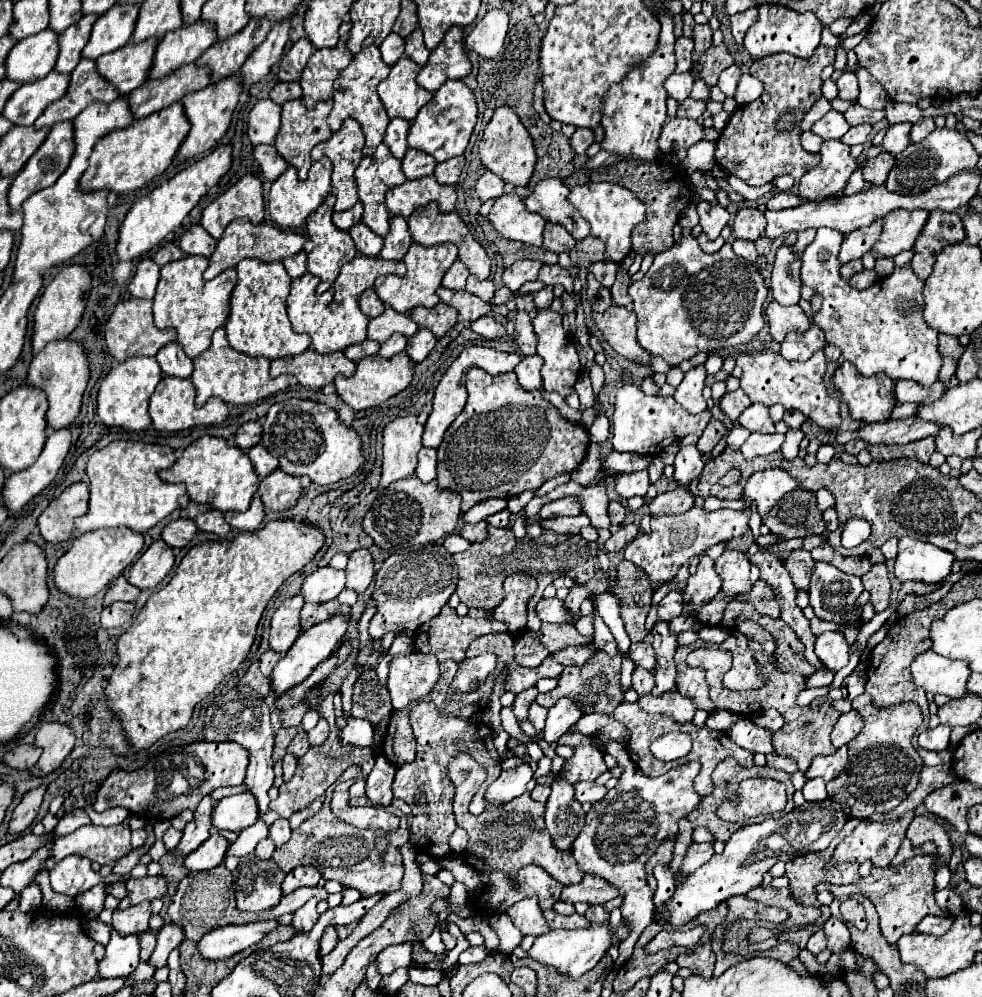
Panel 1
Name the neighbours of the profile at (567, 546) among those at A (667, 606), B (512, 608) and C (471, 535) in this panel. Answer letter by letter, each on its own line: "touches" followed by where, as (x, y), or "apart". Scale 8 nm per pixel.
A: apart
B: touches (505, 579)
C: touches (485, 537)

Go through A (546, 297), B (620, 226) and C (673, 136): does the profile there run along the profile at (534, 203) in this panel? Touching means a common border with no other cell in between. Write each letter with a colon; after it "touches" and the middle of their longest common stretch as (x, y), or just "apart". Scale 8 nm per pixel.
A: apart
B: touches (578, 211)
C: apart

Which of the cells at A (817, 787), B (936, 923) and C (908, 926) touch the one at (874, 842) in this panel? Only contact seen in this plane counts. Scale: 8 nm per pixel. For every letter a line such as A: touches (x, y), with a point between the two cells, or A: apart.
A: apart
B: apart
C: touches (881, 867)

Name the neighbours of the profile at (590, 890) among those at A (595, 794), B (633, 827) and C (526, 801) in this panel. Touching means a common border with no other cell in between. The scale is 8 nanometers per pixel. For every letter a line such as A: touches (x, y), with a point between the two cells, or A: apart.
A: apart
B: touches (605, 880)
C: touches (576, 882)

